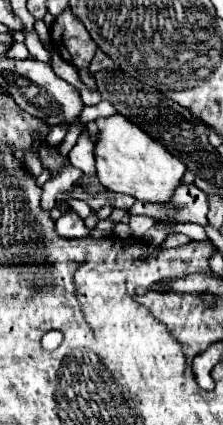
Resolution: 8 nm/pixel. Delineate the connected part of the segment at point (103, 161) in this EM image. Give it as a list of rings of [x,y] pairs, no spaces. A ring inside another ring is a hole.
[[[112,115],[106,119],[98,119],[98,143],[96,143],[96,169],[98,169],[98,179],[100,183],[114,193],[126,193],[132,195],[136,201],[144,201],[144,203],[158,203],[158,205],[166,205],[170,203],[176,187],[182,183],[182,175],[186,173],[184,163],[174,157],[164,145],[160,145],[158,141],[154,141],[150,135],[146,135],[138,125],[130,123],[126,117],[122,115]]]

